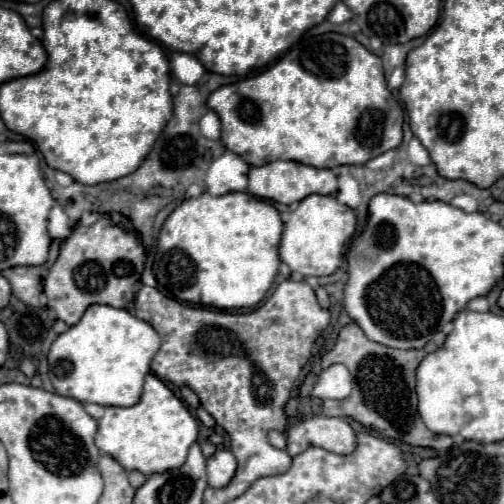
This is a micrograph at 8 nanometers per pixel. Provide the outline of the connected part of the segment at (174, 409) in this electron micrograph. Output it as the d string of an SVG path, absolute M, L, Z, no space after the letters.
M153 373L145 377L141 401L133 407L107 407L99 421L95 445L123 465L125 471L141 471L143 475L179 469L187 459L189 447L197 441L197 419L181 403L181 399Z

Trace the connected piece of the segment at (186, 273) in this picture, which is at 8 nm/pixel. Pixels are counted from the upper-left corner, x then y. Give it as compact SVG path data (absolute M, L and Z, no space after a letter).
M239 191L213 197L203 193L195 199L185 199L163 223L159 245L155 251L153 273L157 277L159 289L173 299L199 303L215 309L241 309L255 307L267 295L275 281L279 269L279 241L281 241L283 221L279 211L255 195Z

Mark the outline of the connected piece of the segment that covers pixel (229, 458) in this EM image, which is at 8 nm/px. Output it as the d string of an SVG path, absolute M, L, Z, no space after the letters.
M219 449L215 451L209 459L207 459L207 477L209 477L209 485L215 489L225 487L237 469L237 461L235 455L229 449Z

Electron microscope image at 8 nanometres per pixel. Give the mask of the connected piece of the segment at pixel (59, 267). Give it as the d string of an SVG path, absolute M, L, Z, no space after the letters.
M101 219L99 223L95 223L91 227L77 227L61 243L59 257L43 281L47 305L67 325L75 325L81 319L81 315L85 313L85 309L95 303L103 303L103 305L111 305L111 307L127 307L127 303L133 301L133 297L135 297L133 285L139 281L139 273L143 271L143 257L145 257L145 247L143 247L141 239L137 237L137 233L133 233L133 231L125 231L113 223L105 225L105 219Z

